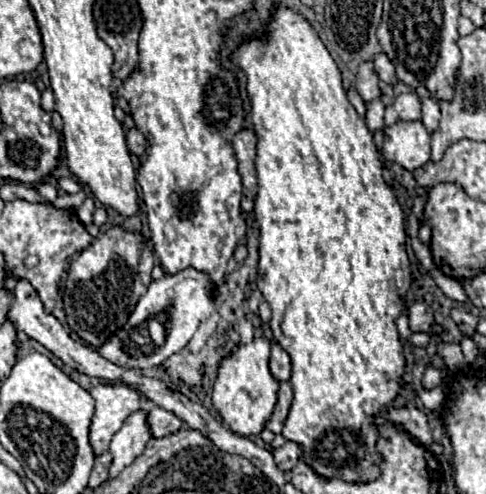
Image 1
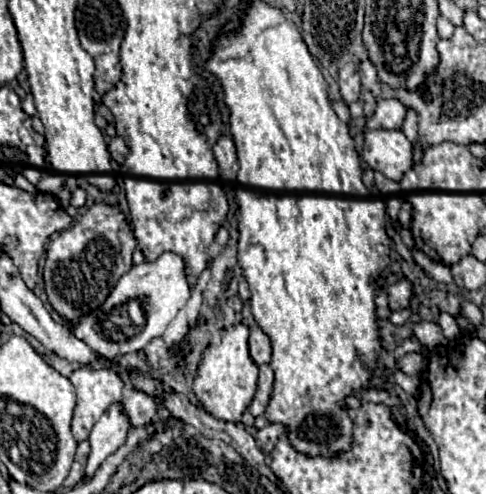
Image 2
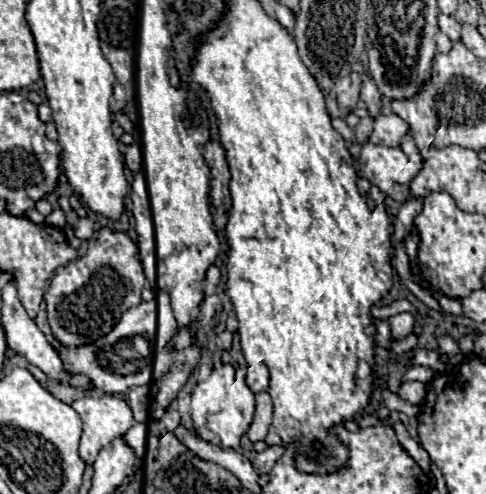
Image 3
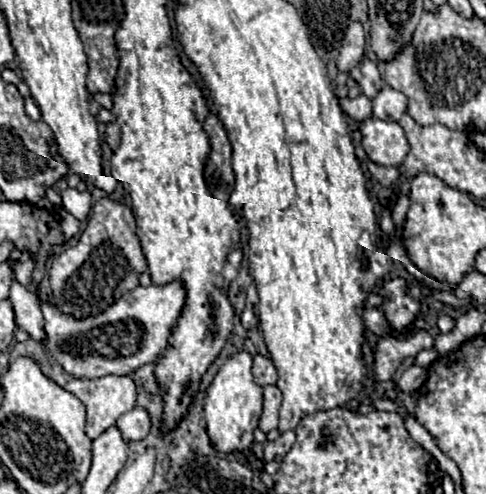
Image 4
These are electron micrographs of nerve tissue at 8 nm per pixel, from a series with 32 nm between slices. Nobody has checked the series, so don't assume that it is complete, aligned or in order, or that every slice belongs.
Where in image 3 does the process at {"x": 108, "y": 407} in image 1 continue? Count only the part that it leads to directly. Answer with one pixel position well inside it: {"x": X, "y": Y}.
{"x": 105, "y": 417}

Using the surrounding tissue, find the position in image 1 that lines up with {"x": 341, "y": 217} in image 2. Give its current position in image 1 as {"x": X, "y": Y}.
{"x": 360, "y": 240}

